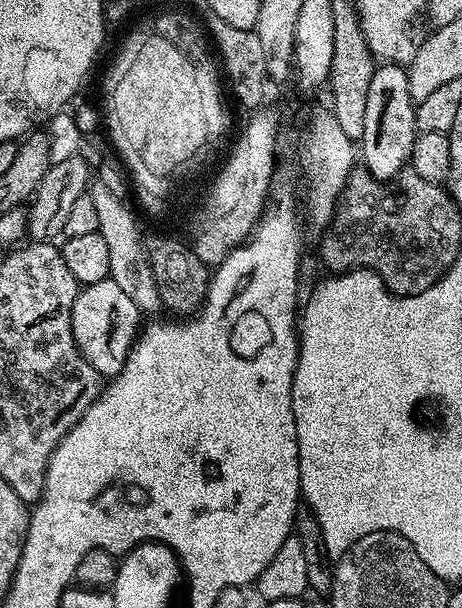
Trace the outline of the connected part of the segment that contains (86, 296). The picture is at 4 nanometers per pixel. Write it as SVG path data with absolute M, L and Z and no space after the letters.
M108 278L80 287L71 311L71 329L89 366L93 366L100 377L110 378L119 373L127 355L135 347L135 338L141 331L141 313L133 298Z

